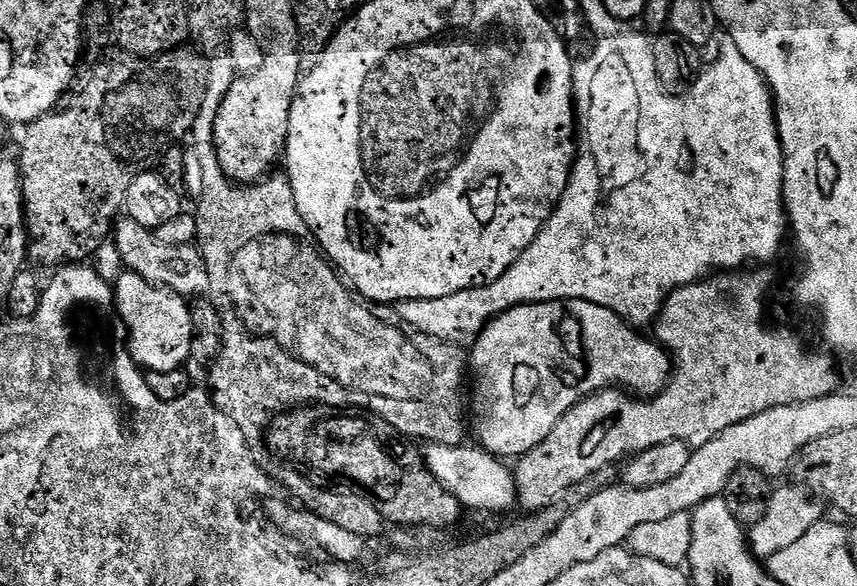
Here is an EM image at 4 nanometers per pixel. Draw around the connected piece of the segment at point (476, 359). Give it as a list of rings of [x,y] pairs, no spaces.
[[[551,300],[541,304],[523,304],[517,308],[511,308],[509,312],[504,312],[496,319],[490,321],[484,327],[482,335],[476,339],[476,343],[470,348],[470,372],[476,375],[476,397],[470,400],[470,420],[474,425],[476,423],[476,436],[479,447],[491,456],[497,458],[519,458],[534,450],[554,430],[561,418],[566,415],[575,404],[586,399],[588,396],[595,396],[597,392],[603,392],[611,389],[613,386],[619,386],[629,393],[635,394],[640,398],[651,398],[659,396],[668,386],[669,380],[674,375],[674,361],[667,348],[661,346],[655,339],[647,340],[644,336],[639,336],[637,329],[629,324],[627,320],[622,319],[614,310],[606,310],[606,306],[598,306],[594,302],[585,300]]]

